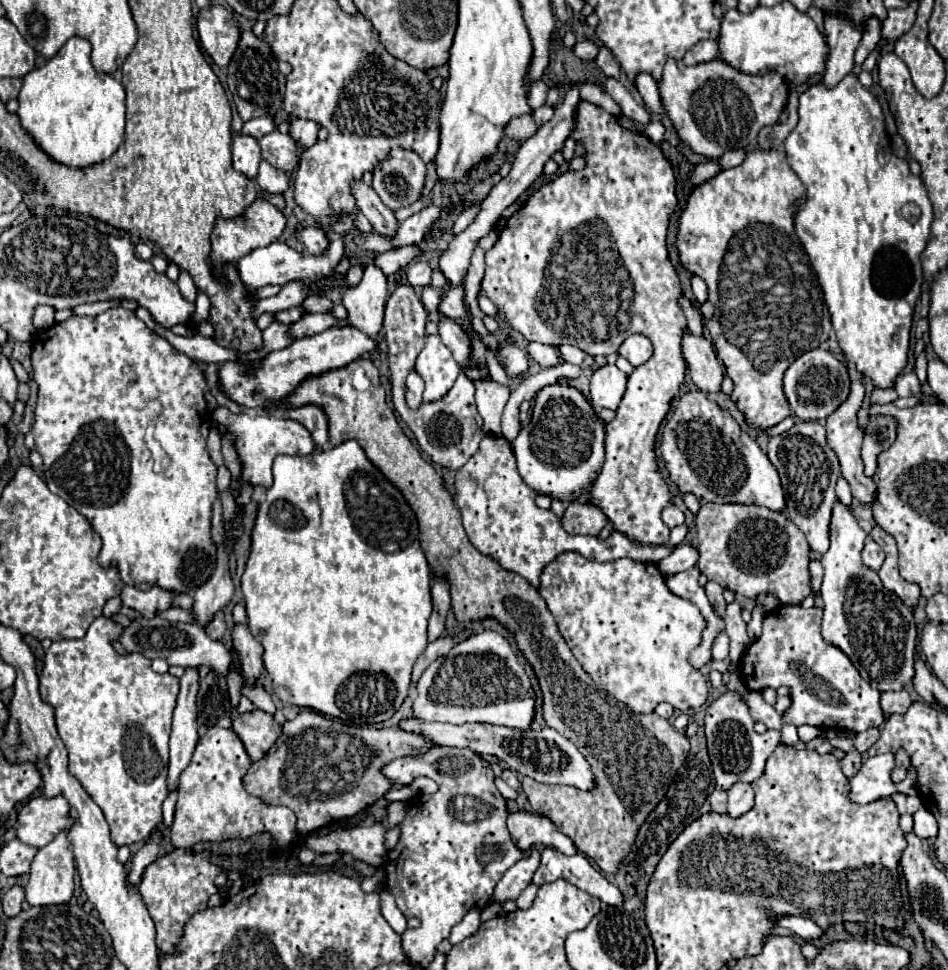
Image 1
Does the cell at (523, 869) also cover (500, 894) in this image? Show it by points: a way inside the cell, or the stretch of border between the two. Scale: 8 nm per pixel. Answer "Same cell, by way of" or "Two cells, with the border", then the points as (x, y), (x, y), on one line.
Same cell, by way of (509, 878)

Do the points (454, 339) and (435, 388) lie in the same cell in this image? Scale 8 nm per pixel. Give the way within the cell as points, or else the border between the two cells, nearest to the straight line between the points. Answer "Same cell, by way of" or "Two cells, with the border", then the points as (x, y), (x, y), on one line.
Two cells, with the border (438, 335), (440, 335), (445, 347), (452, 351), (454, 360), (456, 360), (460, 368)

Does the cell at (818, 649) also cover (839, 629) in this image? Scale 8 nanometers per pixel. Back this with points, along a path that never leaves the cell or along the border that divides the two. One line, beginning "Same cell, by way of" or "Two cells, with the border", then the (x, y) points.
Two cells, with the border (820, 605), (823, 607), (821, 623), (823, 639), (828, 644), (842, 650), (852, 661), (860, 676), (872, 688), (879, 690), (881, 693)

